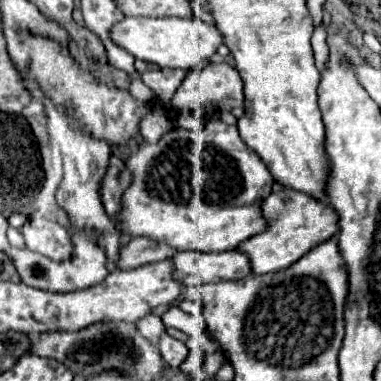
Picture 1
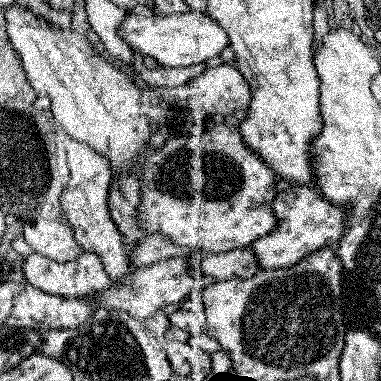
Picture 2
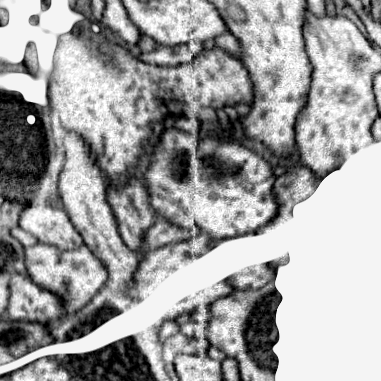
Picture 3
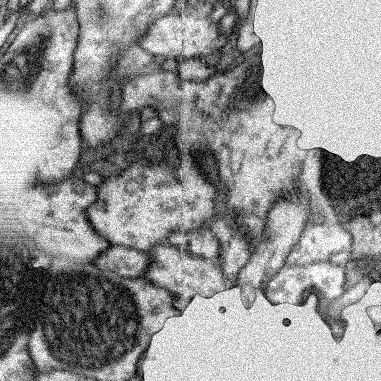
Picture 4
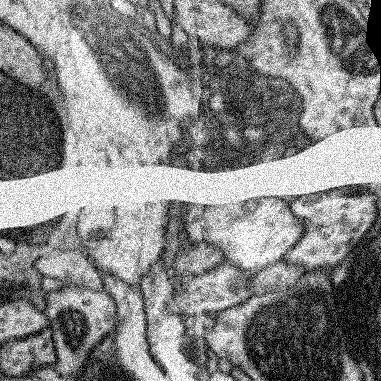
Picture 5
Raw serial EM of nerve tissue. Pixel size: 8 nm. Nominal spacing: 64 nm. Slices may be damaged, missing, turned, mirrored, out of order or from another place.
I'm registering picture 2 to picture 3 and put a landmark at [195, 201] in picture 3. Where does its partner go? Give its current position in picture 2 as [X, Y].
[200, 212]

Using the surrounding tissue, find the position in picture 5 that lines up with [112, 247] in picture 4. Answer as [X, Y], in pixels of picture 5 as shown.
[270, 265]

